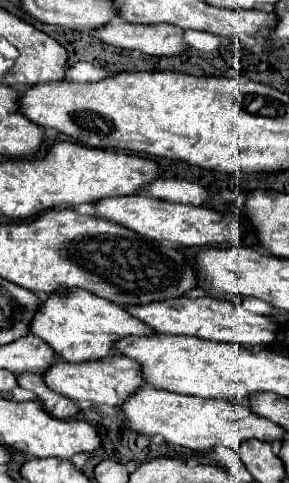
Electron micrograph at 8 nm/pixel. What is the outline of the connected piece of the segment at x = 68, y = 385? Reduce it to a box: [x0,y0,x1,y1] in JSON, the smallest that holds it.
[42,355,142,407]

